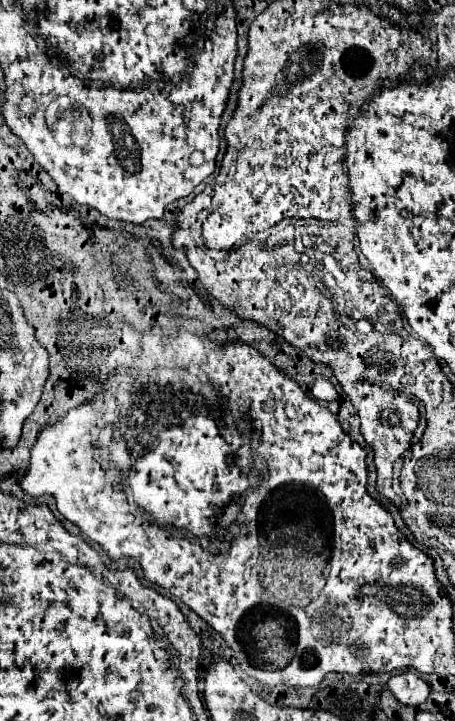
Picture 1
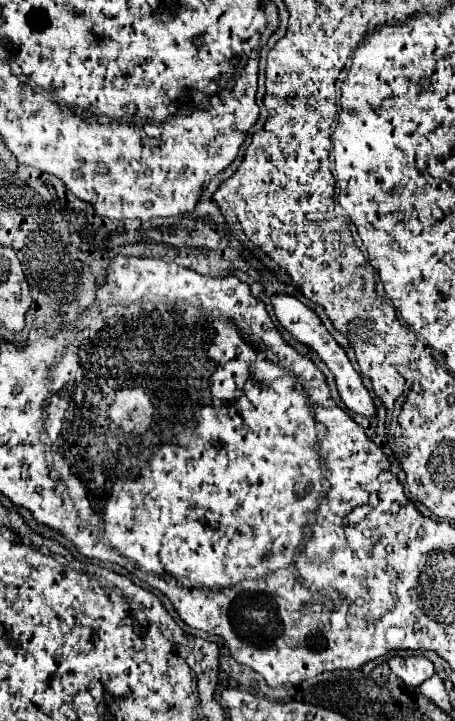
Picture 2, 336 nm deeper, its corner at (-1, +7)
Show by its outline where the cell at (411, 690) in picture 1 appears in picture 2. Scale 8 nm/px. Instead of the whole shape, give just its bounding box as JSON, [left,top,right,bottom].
[388,654,434,688]

